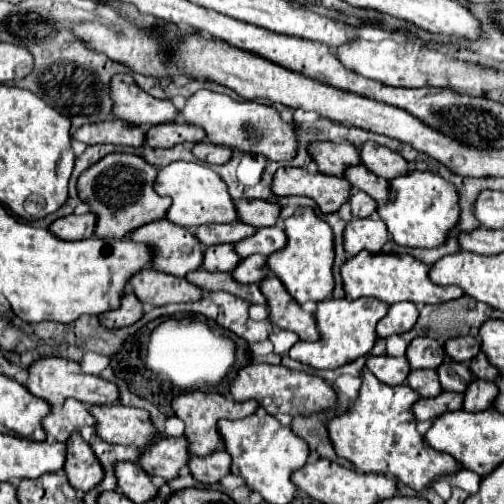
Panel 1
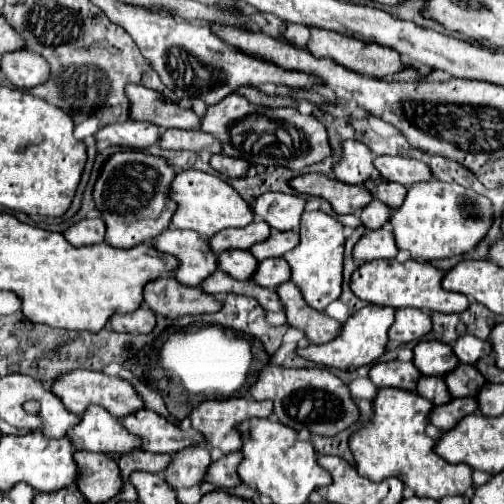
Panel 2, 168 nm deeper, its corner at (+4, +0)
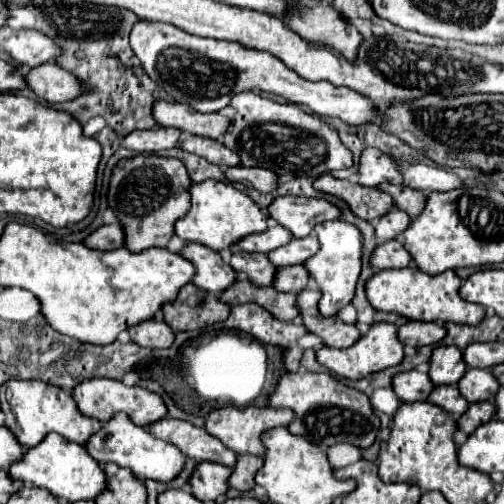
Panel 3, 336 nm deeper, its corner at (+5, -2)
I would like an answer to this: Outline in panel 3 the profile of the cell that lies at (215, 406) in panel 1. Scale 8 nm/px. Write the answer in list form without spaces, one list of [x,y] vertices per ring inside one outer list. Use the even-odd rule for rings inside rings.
[[[248,405],[244,409],[238,407],[224,407],[224,409],[214,409],[208,413],[204,421],[204,429],[208,429],[210,435],[220,439],[228,449],[232,449],[238,455],[264,455],[264,445],[260,441],[262,431],[288,425],[292,421],[292,411],[290,409],[272,409],[272,407],[256,407]]]

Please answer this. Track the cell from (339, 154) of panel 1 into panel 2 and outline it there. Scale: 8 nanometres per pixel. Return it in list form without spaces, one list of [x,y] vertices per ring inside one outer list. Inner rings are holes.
[[[343,141],[343,159],[333,169],[343,183],[365,183],[365,179],[379,179],[381,173],[373,167],[373,153],[359,141]]]

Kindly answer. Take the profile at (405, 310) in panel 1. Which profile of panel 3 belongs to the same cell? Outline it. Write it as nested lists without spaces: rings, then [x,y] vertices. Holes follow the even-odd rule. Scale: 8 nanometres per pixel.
[[[406,321],[398,329],[398,341],[402,345],[410,347],[422,347],[422,345],[434,345],[444,337],[444,327],[432,321]]]

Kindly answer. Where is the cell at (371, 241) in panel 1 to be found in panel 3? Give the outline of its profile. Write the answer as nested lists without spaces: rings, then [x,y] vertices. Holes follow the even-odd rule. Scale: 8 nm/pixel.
[[[392,239],[392,241],[380,243],[370,255],[370,265],[372,265],[374,271],[408,267],[410,261],[412,261],[412,257],[408,255],[408,251],[404,249],[400,239]]]

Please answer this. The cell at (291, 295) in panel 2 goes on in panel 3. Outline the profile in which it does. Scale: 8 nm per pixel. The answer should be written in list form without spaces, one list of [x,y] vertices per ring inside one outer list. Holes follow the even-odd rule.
[[[304,289],[296,295],[296,305],[304,327],[310,333],[322,337],[326,347],[350,347],[360,337],[360,331],[354,325],[348,325],[336,317],[322,317],[316,309],[318,299],[320,291],[316,289]]]

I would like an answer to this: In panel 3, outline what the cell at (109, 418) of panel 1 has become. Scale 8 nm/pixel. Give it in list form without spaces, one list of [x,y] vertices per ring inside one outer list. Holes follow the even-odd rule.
[[[164,417],[156,423],[150,423],[148,431],[156,439],[170,441],[174,447],[186,453],[186,457],[192,457],[196,461],[212,461],[230,467],[236,463],[238,457],[228,447],[224,447],[216,437],[208,435],[202,427],[196,427],[188,421]]]

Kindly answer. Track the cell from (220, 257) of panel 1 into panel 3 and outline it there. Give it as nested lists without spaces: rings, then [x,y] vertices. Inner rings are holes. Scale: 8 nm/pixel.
[[[236,251],[236,253],[232,253],[230,267],[236,273],[246,275],[254,285],[272,285],[274,275],[276,275],[276,267],[268,261],[268,257],[264,253]]]

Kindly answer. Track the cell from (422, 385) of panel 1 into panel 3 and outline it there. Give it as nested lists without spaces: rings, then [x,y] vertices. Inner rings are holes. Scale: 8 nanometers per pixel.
[[[440,385],[434,387],[432,393],[428,395],[428,401],[432,405],[438,405],[442,409],[446,409],[450,415],[460,417],[460,413],[464,413],[464,409],[468,409],[468,401],[460,395],[460,391],[452,385]]]

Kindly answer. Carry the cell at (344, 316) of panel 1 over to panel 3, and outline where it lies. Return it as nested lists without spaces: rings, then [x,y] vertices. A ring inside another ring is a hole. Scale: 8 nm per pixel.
[[[372,323],[368,333],[362,335],[360,341],[356,341],[352,347],[346,347],[346,349],[322,347],[316,351],[318,363],[328,367],[338,377],[346,377],[346,379],[354,379],[354,381],[366,377],[368,373],[398,365],[402,361],[402,357],[404,357],[404,345],[400,345],[400,341],[396,337],[396,325],[394,323]]]

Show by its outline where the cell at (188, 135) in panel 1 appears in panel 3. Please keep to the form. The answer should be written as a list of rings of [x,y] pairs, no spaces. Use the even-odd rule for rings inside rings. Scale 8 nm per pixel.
[[[184,135],[184,139],[180,141],[180,149],[188,151],[188,153],[194,153],[198,157],[204,157],[206,161],[210,161],[210,163],[214,163],[218,167],[234,167],[234,165],[238,165],[236,153],[232,153],[228,147],[224,147],[216,139]]]

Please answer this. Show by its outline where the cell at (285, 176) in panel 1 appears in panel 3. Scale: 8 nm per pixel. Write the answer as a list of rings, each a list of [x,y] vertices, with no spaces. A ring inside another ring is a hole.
[[[320,175],[314,179],[312,185],[316,191],[342,199],[356,217],[366,221],[382,217],[392,205],[392,197],[388,197],[388,193],[376,187],[362,187],[350,181],[342,181],[332,175]]]

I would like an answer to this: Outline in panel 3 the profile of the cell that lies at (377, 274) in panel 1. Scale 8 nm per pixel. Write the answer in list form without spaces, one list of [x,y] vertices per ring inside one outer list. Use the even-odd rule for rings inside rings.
[[[416,267],[404,269],[382,269],[374,273],[366,281],[366,297],[374,309],[392,311],[404,315],[406,319],[420,319],[420,321],[434,321],[434,323],[466,323],[476,325],[484,317],[484,307],[472,305],[458,295],[460,277],[454,271],[444,271],[440,275],[426,275]]]

